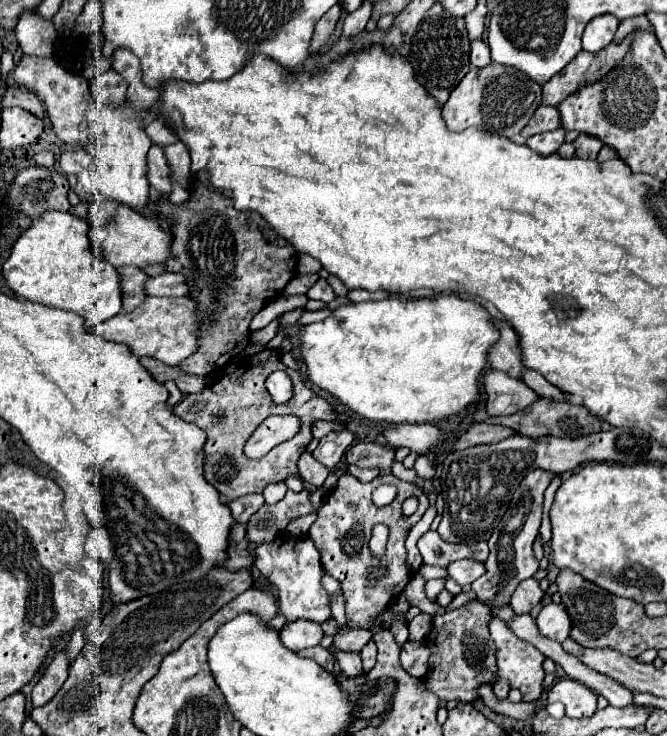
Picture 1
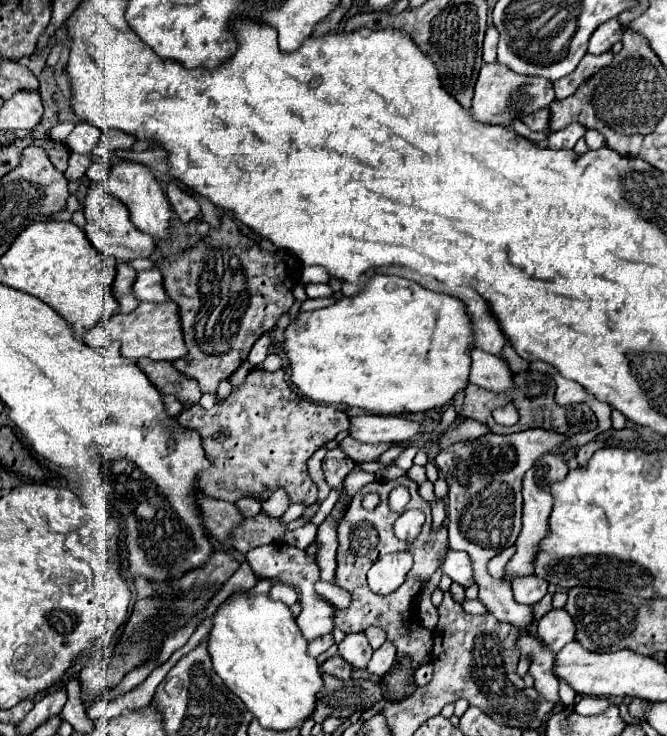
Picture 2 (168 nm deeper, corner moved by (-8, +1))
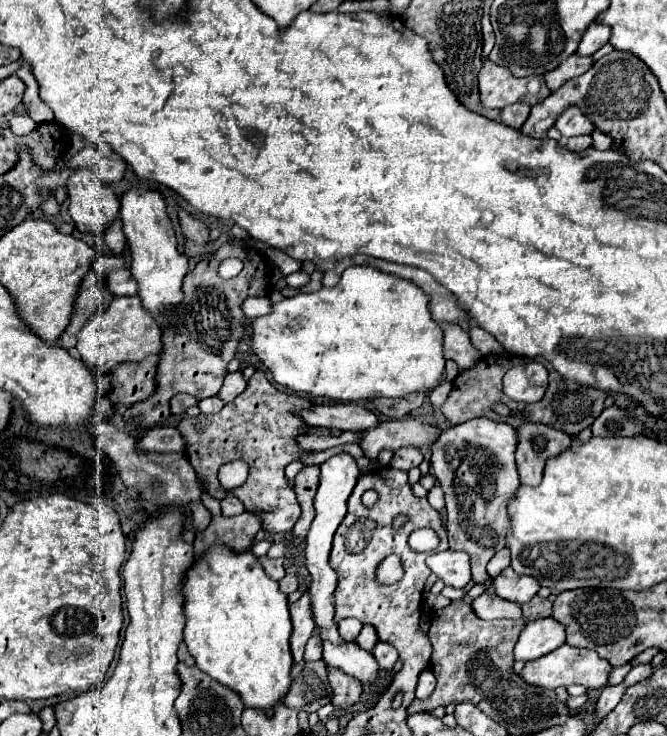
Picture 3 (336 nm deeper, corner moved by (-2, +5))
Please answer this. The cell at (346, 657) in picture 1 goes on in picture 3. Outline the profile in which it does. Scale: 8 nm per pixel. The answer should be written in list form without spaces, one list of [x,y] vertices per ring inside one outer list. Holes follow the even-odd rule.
[[[345,618],[337,626],[339,626],[339,636],[343,640],[355,640],[357,634],[361,632],[361,622],[357,618]]]

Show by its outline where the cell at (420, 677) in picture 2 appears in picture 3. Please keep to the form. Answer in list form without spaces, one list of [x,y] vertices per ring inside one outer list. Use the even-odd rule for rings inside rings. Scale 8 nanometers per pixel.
[[[425,670],[421,672],[419,676],[419,684],[417,684],[417,698],[419,700],[425,700],[431,696],[431,692],[435,690],[435,676],[431,670]]]

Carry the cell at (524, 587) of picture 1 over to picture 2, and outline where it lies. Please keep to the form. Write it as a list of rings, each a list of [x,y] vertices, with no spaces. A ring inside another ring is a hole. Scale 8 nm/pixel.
[[[535,574],[513,580],[513,594],[519,604],[533,606],[547,594],[547,582],[543,578],[537,578]]]

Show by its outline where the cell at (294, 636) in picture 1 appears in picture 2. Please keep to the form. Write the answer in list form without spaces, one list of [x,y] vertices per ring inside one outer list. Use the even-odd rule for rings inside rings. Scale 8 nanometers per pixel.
[[[325,634],[325,636],[319,636],[319,638],[311,640],[311,642],[307,644],[307,652],[309,652],[309,656],[317,658],[317,656],[323,654],[331,644],[333,644],[333,634]]]

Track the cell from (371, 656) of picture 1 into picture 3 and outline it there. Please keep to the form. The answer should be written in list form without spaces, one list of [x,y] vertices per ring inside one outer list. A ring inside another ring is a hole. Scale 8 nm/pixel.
[[[377,642],[373,648],[373,654],[383,670],[393,670],[393,666],[399,658],[399,652],[389,642]]]

